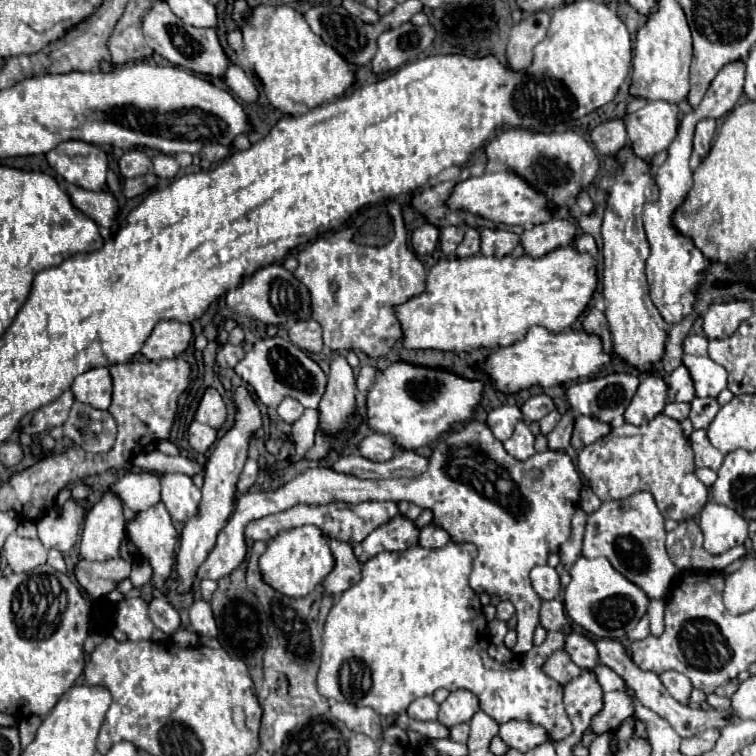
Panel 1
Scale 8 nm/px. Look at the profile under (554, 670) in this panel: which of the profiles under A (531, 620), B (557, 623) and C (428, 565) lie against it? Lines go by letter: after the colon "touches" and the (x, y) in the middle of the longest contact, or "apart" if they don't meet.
A: apart
B: apart
C: touches (547, 673)

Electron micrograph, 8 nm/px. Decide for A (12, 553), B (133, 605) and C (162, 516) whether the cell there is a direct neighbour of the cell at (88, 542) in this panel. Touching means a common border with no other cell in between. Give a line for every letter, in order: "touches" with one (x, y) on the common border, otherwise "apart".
A: apart
B: apart
C: touches (125, 526)

